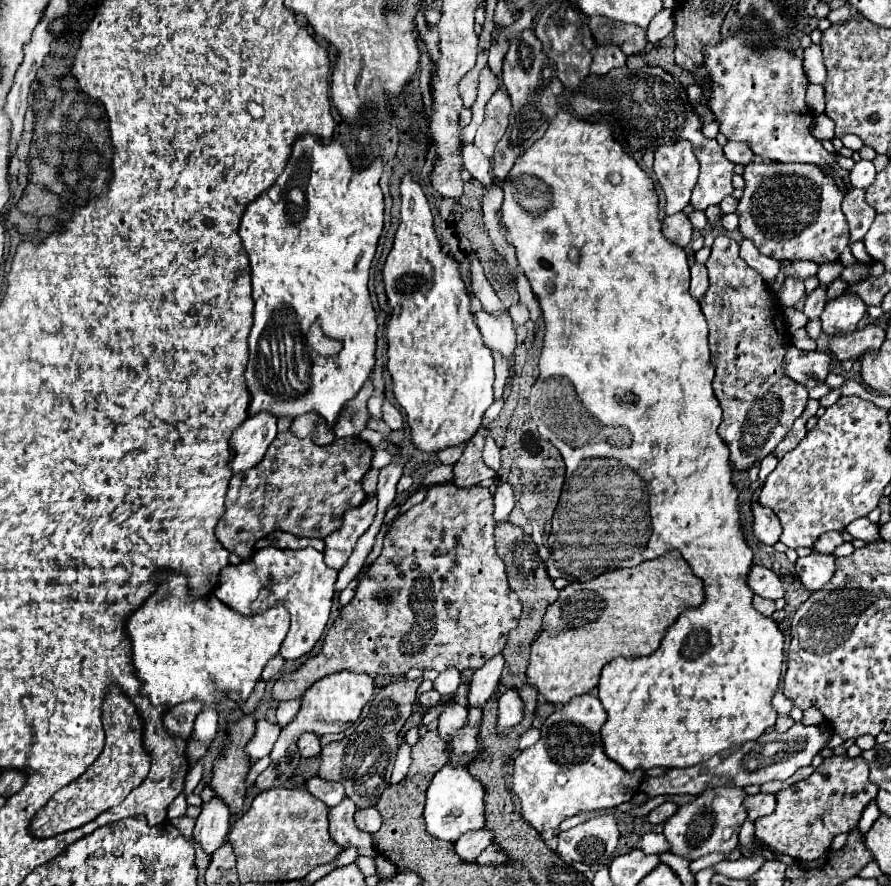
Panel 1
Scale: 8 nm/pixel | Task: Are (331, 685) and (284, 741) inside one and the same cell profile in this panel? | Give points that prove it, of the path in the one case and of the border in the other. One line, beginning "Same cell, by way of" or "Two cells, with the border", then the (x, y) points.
Same cell, by way of (315, 714)

